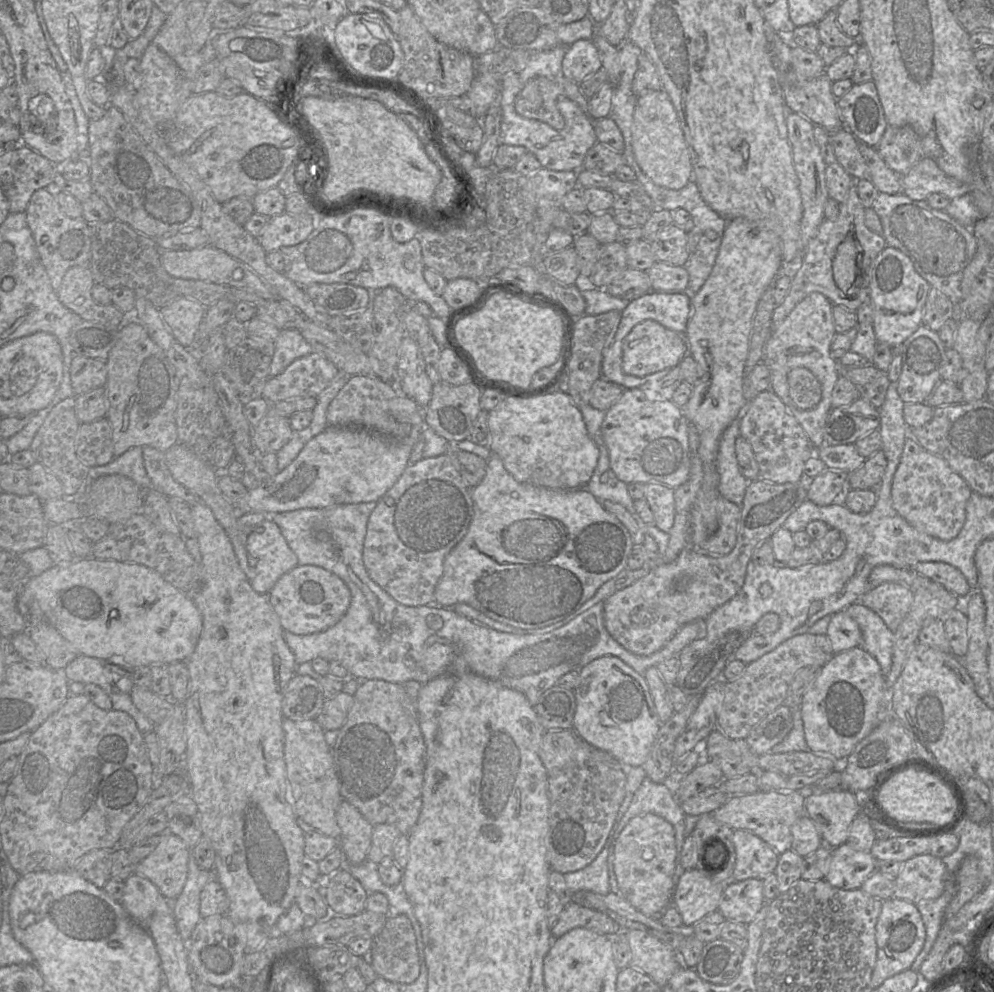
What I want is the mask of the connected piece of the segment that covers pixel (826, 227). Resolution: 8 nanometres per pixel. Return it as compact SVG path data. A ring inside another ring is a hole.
M852 178L853 185L850 186L845 200L840 204L837 219L823 220L817 229L815 236L810 240L802 257L802 263L792 278L790 291L784 302L777 306L773 312L773 325L778 324L786 318L790 312L811 293L820 293L828 298L833 305L842 305L848 310L856 311L863 301L868 297L869 267L875 258L886 248L887 242L882 234L872 232L865 224L865 210L859 196L857 185L858 178ZM847 236L853 236L857 241L858 255L856 258L856 282L851 291L843 292L835 283L832 266L839 245Z

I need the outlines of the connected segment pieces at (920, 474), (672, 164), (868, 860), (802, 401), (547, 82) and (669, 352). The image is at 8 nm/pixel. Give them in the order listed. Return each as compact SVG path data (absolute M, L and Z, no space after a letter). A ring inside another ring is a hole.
M907 438L899 465L893 475L891 498L893 508L920 532L943 541L957 537L966 520L966 504L973 491L965 480L940 457L930 453L914 439Z
M648 91L636 97L632 124L632 149L642 171L656 185L679 190L693 180L690 150L677 112L666 91Z
M846 842L831 851L824 879L839 889L859 889L877 870L878 862L870 852L857 850Z
M796 367L787 375L789 396L799 410L810 410L822 398L822 387L815 375L805 367Z
M544 76L530 79L515 98L514 106L518 114L525 118L540 120L554 129L565 126L565 120L557 109L558 97L563 88Z
M645 320L634 326L623 339L622 369L628 375L644 377L678 366L687 354L688 345L684 334L670 330L656 321Z

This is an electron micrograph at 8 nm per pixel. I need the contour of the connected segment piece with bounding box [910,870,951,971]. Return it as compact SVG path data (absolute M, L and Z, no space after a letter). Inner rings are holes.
M947 870L947 885L946 885L946 888L945 888L945 891L943 892L943 894L936 899L922 900L919 903L916 903L916 906L922 915L922 919L923 919L923 922L926 927L926 938L925 938L925 942L924 942L924 945L923 945L923 948L922 948L920 954L917 956L912 967L910 968L911 970L919 971L921 964L923 963L923 961L925 960L927 955L929 954L929 952L938 936L938 933L941 930L942 924L945 920L948 903L950 901L951 901L951 893L949 892L948 870Z

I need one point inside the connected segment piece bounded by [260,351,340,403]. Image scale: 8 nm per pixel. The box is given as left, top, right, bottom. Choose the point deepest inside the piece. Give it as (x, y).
(308, 376)

